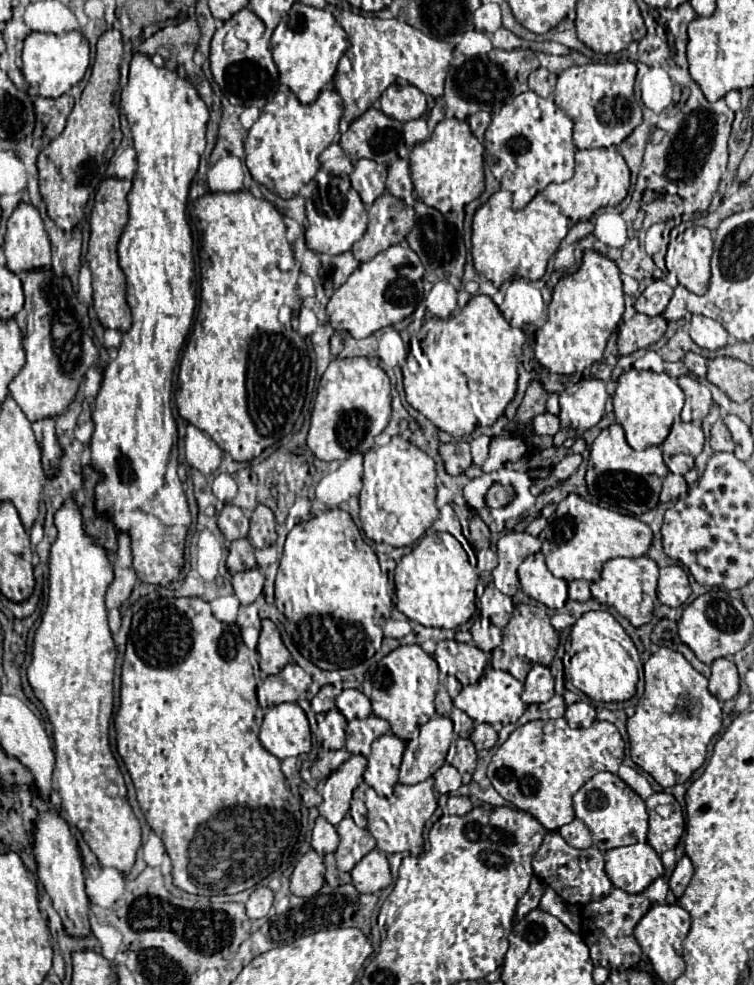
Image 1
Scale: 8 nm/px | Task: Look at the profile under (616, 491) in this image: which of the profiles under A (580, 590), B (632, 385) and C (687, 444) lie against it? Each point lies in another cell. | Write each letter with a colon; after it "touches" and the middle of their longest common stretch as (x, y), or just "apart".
A: apart
B: touches (628, 442)
C: touches (662, 452)

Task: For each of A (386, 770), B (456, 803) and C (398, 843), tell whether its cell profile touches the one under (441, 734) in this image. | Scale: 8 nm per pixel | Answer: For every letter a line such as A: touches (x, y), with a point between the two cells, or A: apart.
A: touches (402, 754)
B: apart
C: touches (413, 783)

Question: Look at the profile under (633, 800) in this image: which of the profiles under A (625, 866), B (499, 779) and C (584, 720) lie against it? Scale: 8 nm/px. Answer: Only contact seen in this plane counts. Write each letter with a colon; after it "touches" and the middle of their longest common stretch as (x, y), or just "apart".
A: touches (625, 845)
B: touches (585, 783)
C: apart

